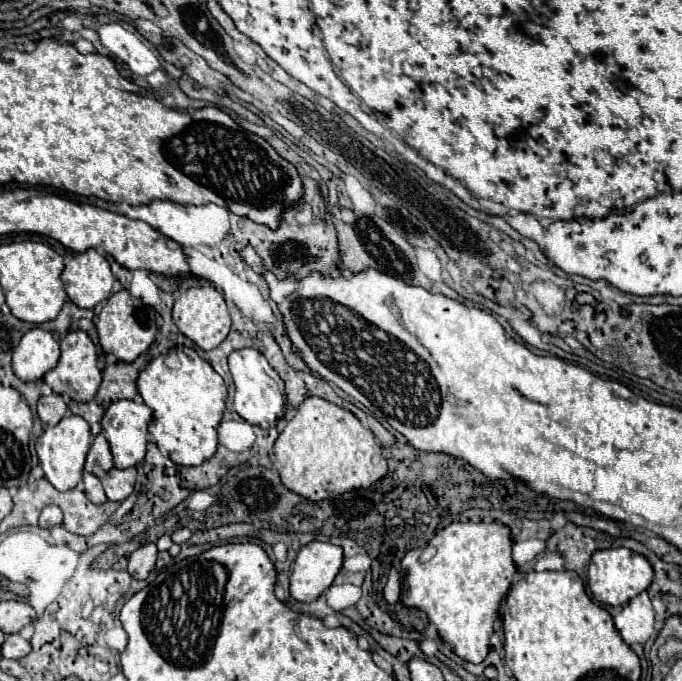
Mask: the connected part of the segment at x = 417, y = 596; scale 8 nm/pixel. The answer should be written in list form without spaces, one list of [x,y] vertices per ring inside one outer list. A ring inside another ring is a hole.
[[[453,522],[439,530],[433,540],[433,546],[437,546],[437,554],[429,562],[419,562],[421,550],[411,550],[401,560],[401,568],[405,568],[407,576],[407,594],[403,602],[407,606],[415,606],[425,610],[427,618],[437,626],[439,636],[451,646],[451,650],[473,664],[481,664],[489,652],[489,638],[493,634],[493,624],[497,620],[497,612],[501,606],[501,600],[511,586],[513,574],[517,572],[517,566],[511,558],[511,530],[505,524],[499,522]]]

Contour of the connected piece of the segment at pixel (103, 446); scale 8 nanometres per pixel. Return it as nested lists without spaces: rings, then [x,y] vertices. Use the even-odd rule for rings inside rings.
[[[97,434],[93,444],[91,444],[91,450],[87,454],[85,472],[91,472],[97,478],[103,478],[111,468],[113,468],[113,458],[109,452],[109,444],[107,444],[103,434]]]

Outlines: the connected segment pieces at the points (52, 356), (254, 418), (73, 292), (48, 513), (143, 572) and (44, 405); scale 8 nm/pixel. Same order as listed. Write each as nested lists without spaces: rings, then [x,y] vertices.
[[[33,328],[23,334],[15,354],[13,372],[21,380],[41,380],[47,370],[51,370],[59,360],[59,342],[55,336],[43,328]]]
[[[243,348],[229,356],[229,368],[235,382],[235,396],[233,396],[235,412],[249,424],[255,424],[261,428],[275,426],[285,410],[285,392],[283,392],[283,380],[269,366],[265,356],[253,348]]]
[[[97,250],[73,256],[73,260],[65,266],[61,280],[69,300],[79,308],[95,308],[107,300],[115,282],[109,262]]]
[[[45,506],[39,516],[39,528],[53,528],[63,522],[63,514],[59,506]]]
[[[143,544],[141,548],[137,548],[131,556],[129,556],[129,566],[127,572],[137,578],[137,580],[145,580],[147,574],[155,568],[155,560],[157,560],[157,546],[155,544]]]
[[[59,394],[43,396],[37,404],[37,414],[45,426],[55,426],[67,414],[67,404]]]

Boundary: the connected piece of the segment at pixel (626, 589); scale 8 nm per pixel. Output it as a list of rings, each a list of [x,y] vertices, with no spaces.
[[[609,548],[609,550],[597,550],[587,566],[587,582],[589,582],[589,590],[593,594],[593,598],[601,604],[607,606],[621,606],[627,604],[633,596],[641,594],[643,590],[647,590],[647,586],[653,580],[653,568],[649,566],[649,562],[629,550],[629,548]]]

